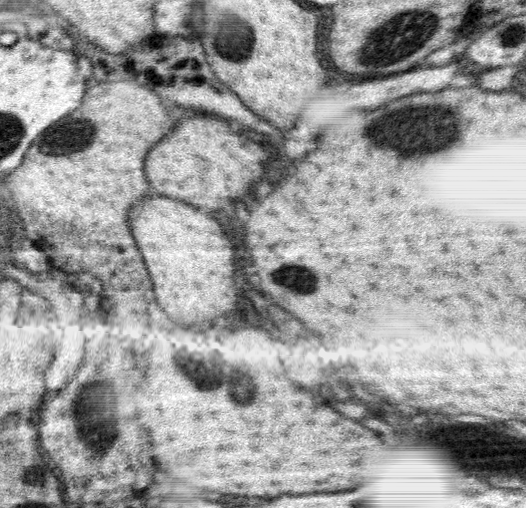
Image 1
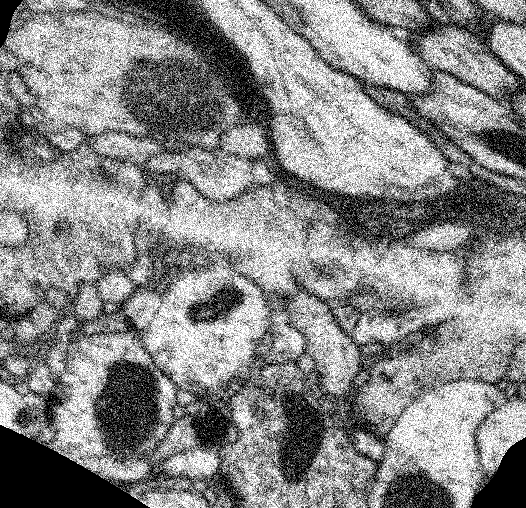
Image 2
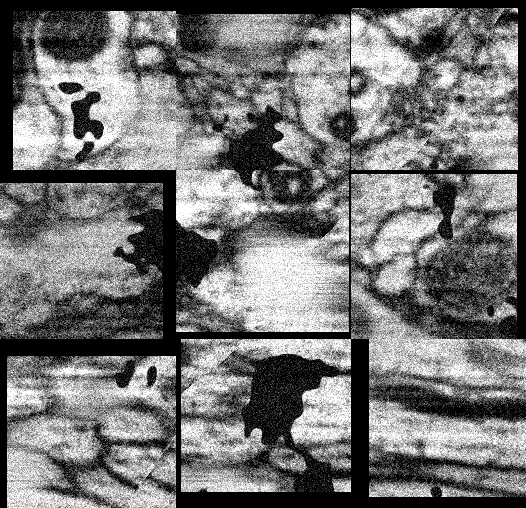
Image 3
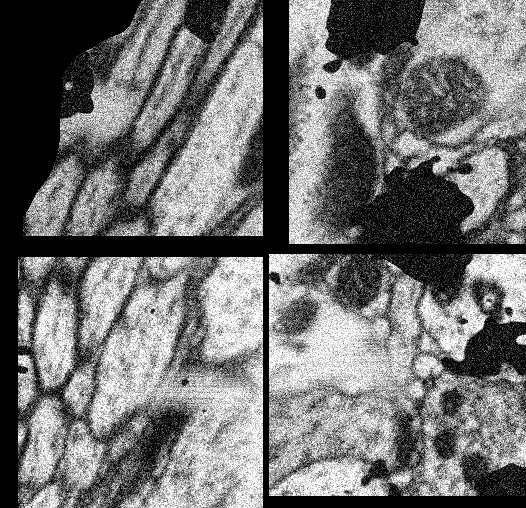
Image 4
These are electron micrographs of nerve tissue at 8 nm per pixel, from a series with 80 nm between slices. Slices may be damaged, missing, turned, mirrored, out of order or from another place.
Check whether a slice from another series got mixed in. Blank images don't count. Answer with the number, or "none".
1

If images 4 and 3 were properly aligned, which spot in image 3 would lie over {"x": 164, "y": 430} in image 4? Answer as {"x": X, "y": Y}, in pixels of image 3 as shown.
{"x": 102, "y": 315}

